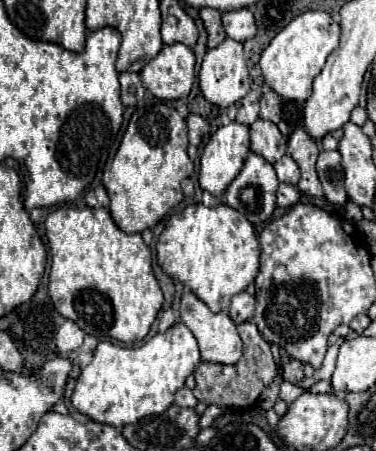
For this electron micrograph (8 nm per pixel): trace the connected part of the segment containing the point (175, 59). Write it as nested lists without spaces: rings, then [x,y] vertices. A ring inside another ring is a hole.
[[[182,43],[164,45],[160,53],[144,65],[140,79],[158,99],[174,101],[188,97],[196,79],[192,49]]]

